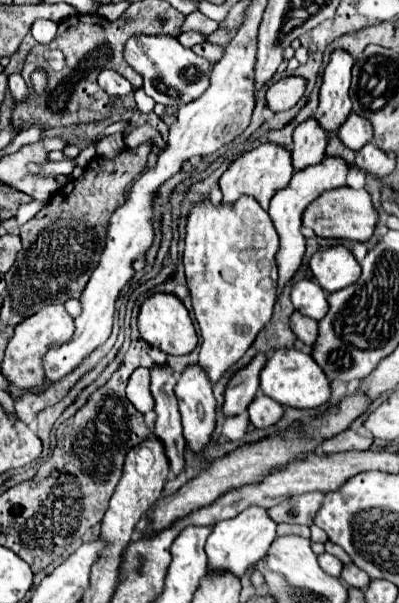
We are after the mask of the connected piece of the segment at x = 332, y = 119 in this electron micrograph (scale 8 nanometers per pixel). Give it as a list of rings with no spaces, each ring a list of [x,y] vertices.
[[[337,47],[331,53],[331,59],[323,71],[323,83],[319,89],[319,107],[315,119],[325,131],[337,131],[341,121],[351,113],[349,99],[349,83],[351,83],[351,67],[353,55],[349,51]]]

